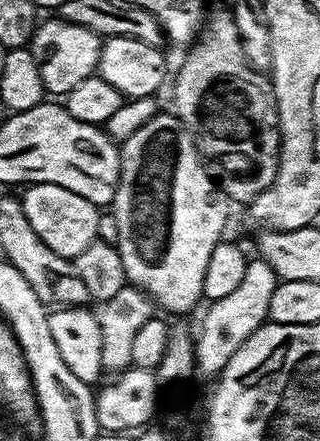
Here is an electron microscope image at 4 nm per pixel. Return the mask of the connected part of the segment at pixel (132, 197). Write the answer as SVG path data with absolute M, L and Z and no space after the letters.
M157 112L156 116L150 119L150 123L142 123L142 127L138 127L138 131L134 131L134 135L130 135L130 139L126 139L122 143L120 149L120 182L116 184L116 198L112 200L110 211L116 216L116 222L118 223L118 248L122 255L122 267L126 271L128 281L136 288L147 293L159 308L161 305L162 308L169 309L172 313L188 313L195 307L196 300L201 300L204 291L206 263L210 263L210 251L214 251L216 244L225 236L224 224L228 221L230 201L229 198L224 196L220 186L212 180L211 175L204 169L196 145L192 142L192 137L188 133L188 128L177 119L175 112L167 112Z

